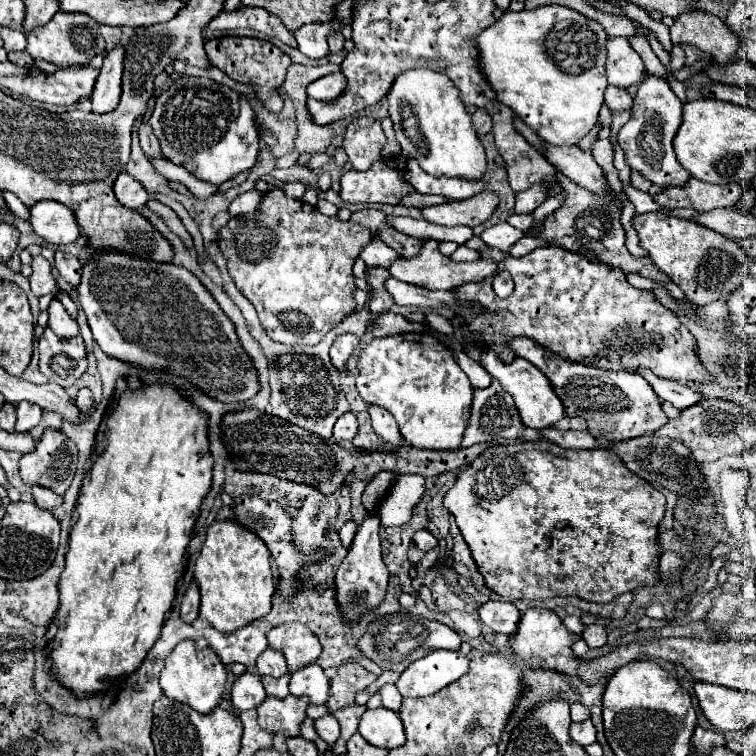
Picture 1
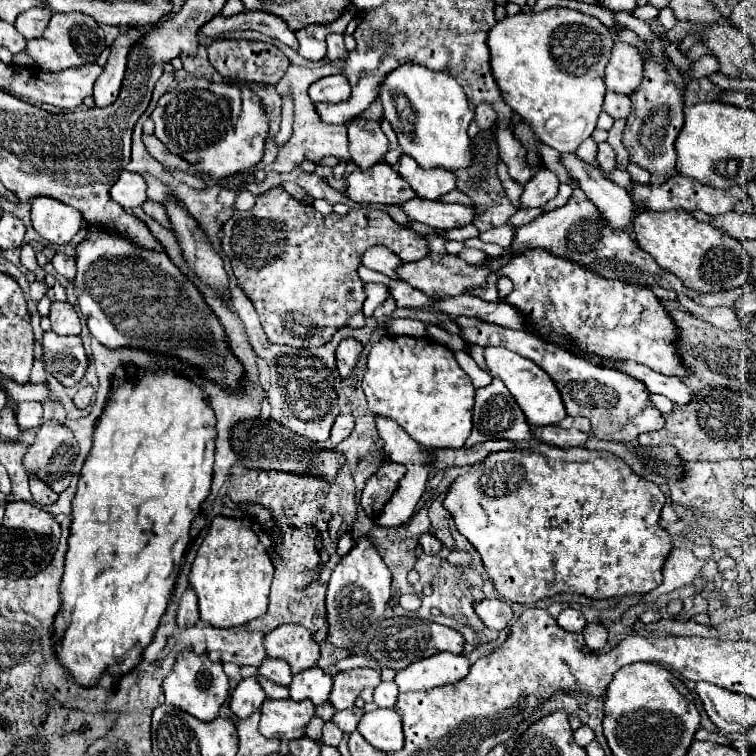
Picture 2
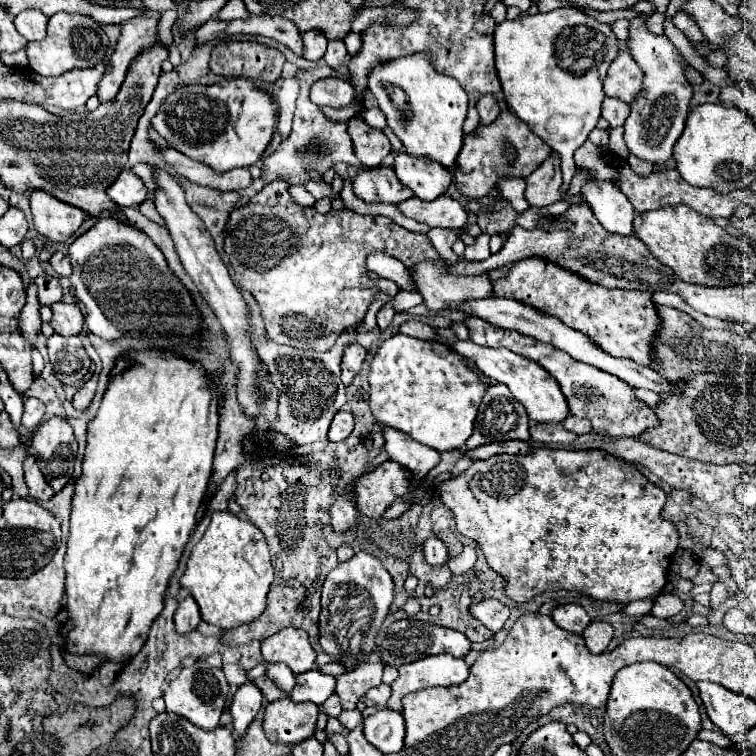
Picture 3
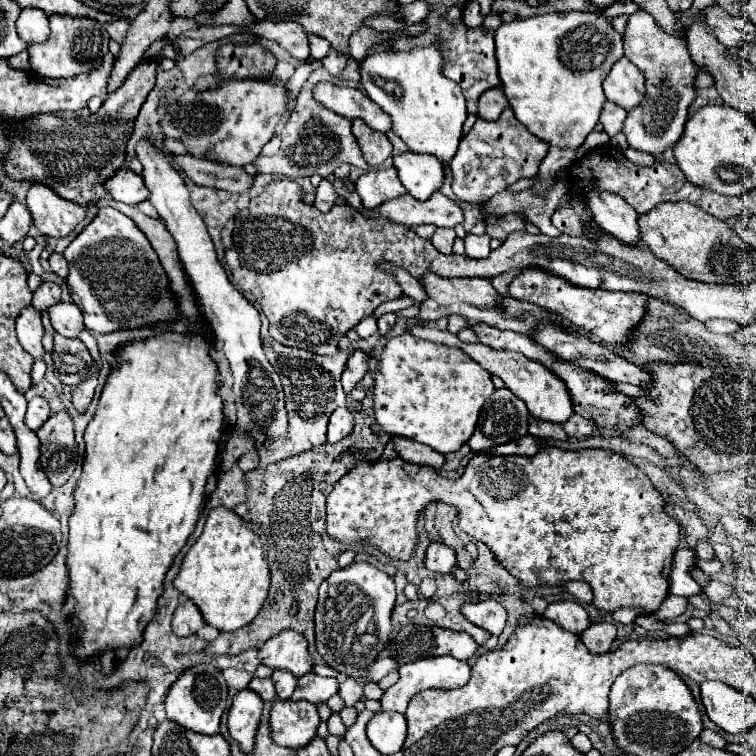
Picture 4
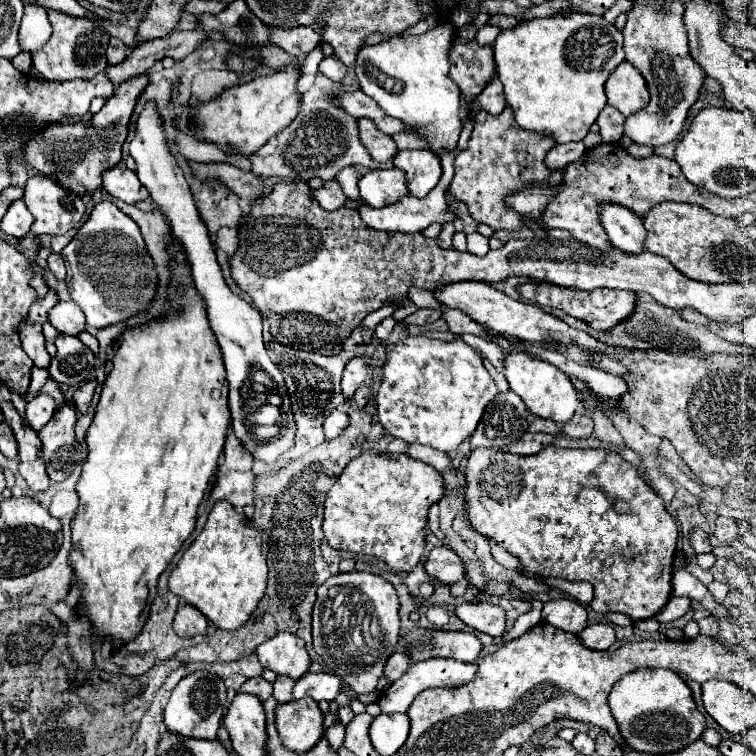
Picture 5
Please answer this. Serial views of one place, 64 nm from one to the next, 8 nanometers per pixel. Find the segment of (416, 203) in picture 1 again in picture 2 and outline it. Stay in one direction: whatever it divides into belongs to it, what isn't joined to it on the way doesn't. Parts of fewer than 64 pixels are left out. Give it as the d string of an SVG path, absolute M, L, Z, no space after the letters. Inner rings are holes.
M458 190L448 192L448 194L446 194L446 196L442 196L440 200L444 200L444 202L460 202L460 204L464 204L468 207L474 206L474 202L466 196L466 194L462 194L462 192L458 192Z

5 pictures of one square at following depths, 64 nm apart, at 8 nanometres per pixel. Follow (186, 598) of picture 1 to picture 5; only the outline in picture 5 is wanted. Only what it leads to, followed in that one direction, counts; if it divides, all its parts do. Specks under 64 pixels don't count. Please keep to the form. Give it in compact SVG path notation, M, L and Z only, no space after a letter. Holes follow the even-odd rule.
M180 604L176 618L174 618L174 632L182 638L196 638L196 636L204 636L208 628L208 620L206 616L190 606L190 604Z

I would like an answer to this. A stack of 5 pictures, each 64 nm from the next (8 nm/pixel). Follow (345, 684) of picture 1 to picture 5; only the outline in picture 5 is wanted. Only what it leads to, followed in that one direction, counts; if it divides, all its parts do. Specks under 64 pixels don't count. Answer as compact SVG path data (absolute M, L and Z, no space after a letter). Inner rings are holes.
M394 652L394 654L388 658L388 662L386 662L384 676L394 682L394 680L398 680L400 676L406 674L406 670L408 670L410 664L412 664L412 658L410 658L408 652Z

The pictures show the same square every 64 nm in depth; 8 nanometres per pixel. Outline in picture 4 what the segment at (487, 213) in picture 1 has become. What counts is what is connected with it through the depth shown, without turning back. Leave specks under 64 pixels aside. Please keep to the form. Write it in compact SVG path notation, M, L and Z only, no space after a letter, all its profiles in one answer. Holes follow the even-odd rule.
M335 178L333 184L340 197L344 197L349 205L358 209L358 212L360 212L364 218L370 218L370 220L388 220L388 222L400 224L400 226L404 226L404 228L408 228L408 230L412 230L412 228L416 228L416 226L422 226L422 224L434 224L434 226L448 226L448 228L454 228L456 224L460 224L460 222L464 220L460 206L458 206L456 202L452 202L450 198L446 198L442 192L434 192L434 194L432 194L428 200L424 200L424 202L420 202L420 200L416 200L416 198L404 194L404 196L400 196L400 198L388 202L388 204L382 204L382 206L376 208L376 210L368 210L368 208L362 206L360 196L358 196L356 191L350 192L344 190L340 179Z

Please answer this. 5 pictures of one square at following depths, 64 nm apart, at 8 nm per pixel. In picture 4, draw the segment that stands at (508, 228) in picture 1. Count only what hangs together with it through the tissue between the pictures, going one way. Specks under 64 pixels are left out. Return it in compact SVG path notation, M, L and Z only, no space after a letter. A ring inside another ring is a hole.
M466 234L466 254L470 258L486 258L490 254L490 236L476 236L476 234Z

